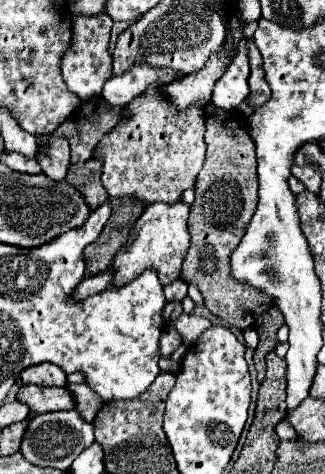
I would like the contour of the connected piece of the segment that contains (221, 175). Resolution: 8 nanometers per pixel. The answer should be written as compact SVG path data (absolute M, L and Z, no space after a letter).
M209 102L205 106L205 116L207 158L195 184L195 202L189 214L191 248L185 256L181 280L187 284L197 284L205 298L205 306L213 316L221 318L223 324L245 330L251 328L257 316L273 304L269 296L263 296L245 284L237 284L229 276L229 256L241 242L241 236L245 234L257 206L255 144L247 132L247 116L243 112L227 112Z

